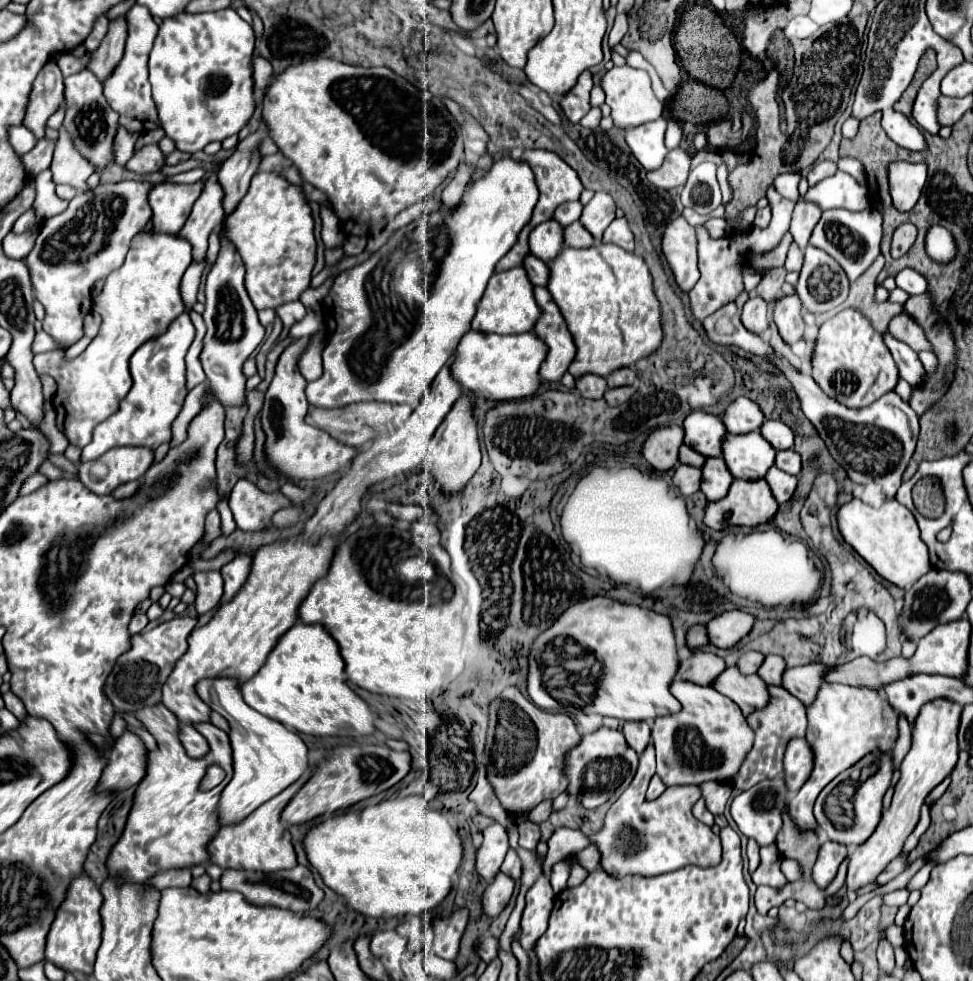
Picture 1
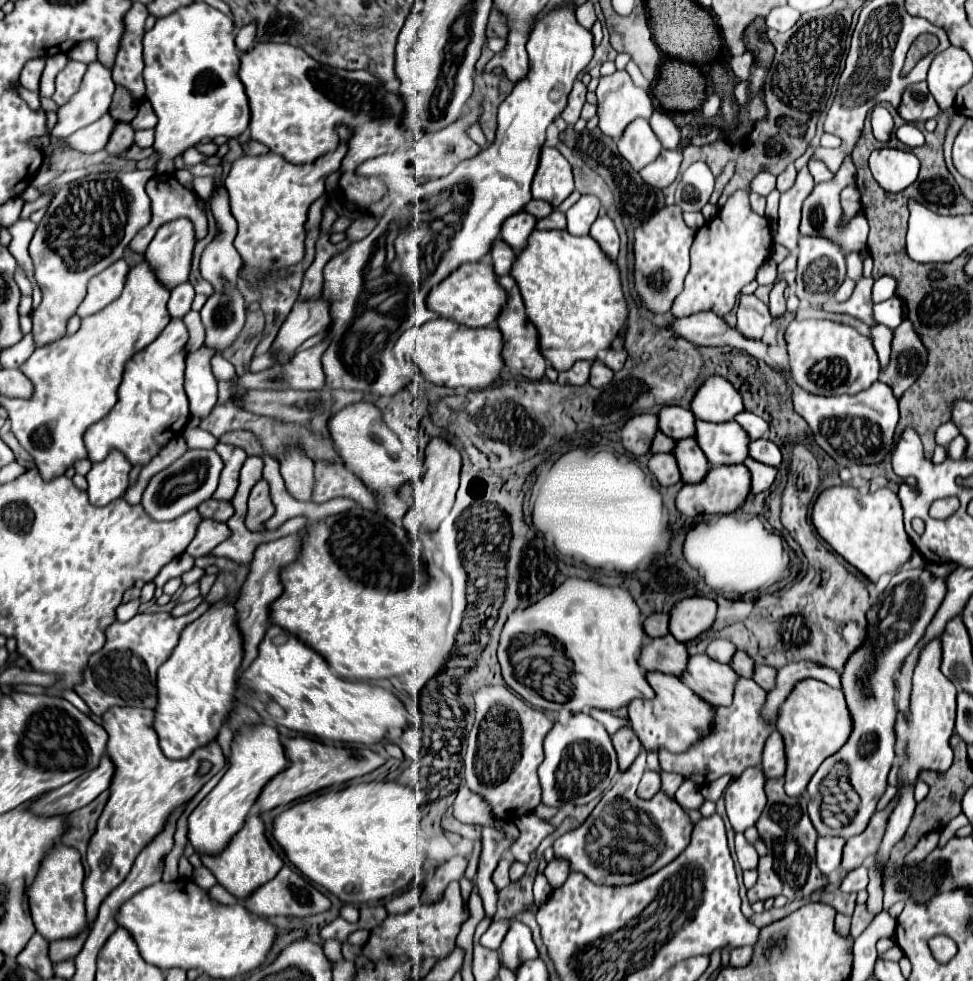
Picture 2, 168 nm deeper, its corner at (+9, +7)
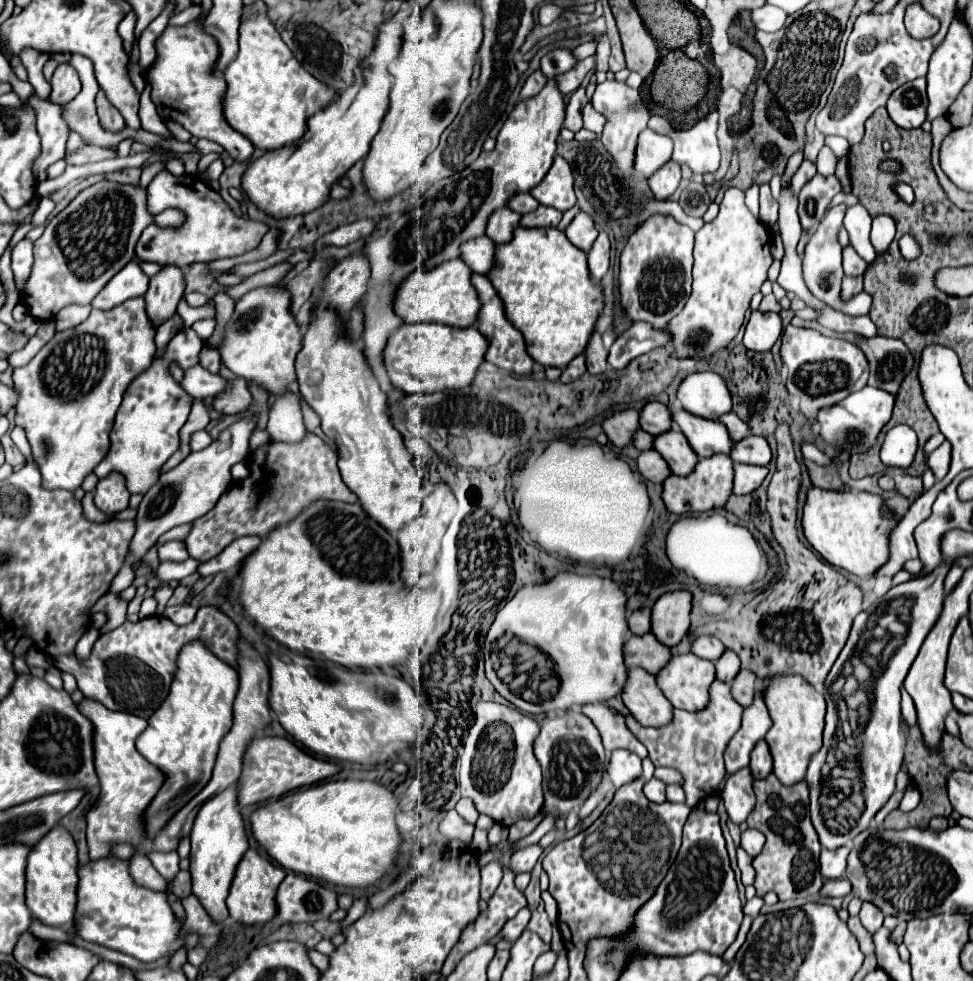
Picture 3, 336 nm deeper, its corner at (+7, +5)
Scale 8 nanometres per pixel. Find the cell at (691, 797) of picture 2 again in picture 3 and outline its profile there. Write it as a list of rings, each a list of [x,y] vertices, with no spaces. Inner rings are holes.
[[[656,768],[654,776],[658,780],[662,780],[664,784],[678,784],[678,786],[682,786],[682,774],[674,772],[674,768]]]

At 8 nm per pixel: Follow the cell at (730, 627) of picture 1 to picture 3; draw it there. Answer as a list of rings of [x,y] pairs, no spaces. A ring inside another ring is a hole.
[[[668,592],[652,608],[652,634],[666,646],[676,646],[690,630],[692,594]]]

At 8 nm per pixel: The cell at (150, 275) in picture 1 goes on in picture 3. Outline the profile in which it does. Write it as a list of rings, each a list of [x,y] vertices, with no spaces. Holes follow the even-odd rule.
[[[136,296],[112,310],[92,310],[86,322],[64,332],[56,332],[54,320],[42,322],[28,344],[8,356],[10,366],[14,366],[14,386],[20,390],[20,400],[16,404],[16,424],[26,432],[28,444],[32,448],[32,458],[42,472],[42,486],[46,490],[62,488],[72,492],[82,484],[84,476],[90,474],[92,468],[98,466],[106,456],[110,446],[108,434],[114,424],[116,410],[122,402],[122,394],[132,378],[150,366],[156,352],[156,328],[150,328],[150,318],[146,316],[144,304],[146,302],[142,296]]]

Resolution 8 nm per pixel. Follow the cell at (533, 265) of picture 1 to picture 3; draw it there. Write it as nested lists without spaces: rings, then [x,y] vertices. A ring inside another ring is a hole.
[[[480,236],[462,244],[462,260],[476,272],[488,274],[496,260],[496,244],[488,236]]]

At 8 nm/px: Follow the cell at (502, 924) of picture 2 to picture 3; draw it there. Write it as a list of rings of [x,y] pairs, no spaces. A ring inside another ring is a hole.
[[[522,908],[514,918],[510,918],[510,920],[502,926],[500,936],[502,936],[506,942],[518,940],[518,936],[524,932],[528,920],[530,920],[530,910],[528,910],[528,908]]]

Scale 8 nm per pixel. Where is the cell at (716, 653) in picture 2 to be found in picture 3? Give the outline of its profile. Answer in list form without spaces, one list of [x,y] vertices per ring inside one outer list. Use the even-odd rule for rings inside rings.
[[[698,636],[692,642],[692,652],[696,656],[706,658],[706,660],[712,660],[712,662],[716,662],[718,656],[722,656],[724,650],[726,650],[724,644],[718,638],[714,638],[714,636]]]

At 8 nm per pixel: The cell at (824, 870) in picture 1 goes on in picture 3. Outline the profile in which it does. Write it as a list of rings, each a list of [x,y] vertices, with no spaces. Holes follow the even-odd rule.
[[[842,846],[842,848],[836,848],[836,850],[822,848],[822,854],[820,854],[820,872],[822,872],[822,876],[828,878],[828,880],[842,878],[844,870],[846,870],[848,854],[850,854],[850,846]]]

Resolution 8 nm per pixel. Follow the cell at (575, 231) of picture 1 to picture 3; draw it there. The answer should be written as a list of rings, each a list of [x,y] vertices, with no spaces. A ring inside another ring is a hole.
[[[540,206],[536,212],[524,214],[522,216],[522,226],[526,228],[546,228],[546,226],[558,226],[562,220],[562,212],[548,208],[548,206]]]

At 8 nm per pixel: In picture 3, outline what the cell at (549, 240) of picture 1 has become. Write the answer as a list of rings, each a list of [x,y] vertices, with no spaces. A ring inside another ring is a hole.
[[[500,208],[490,216],[486,236],[492,238],[496,244],[508,244],[514,238],[514,230],[518,226],[520,226],[520,214],[512,212],[510,208]]]

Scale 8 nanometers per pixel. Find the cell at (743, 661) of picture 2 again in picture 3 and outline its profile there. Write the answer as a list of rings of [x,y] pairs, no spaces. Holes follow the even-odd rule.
[[[726,650],[722,654],[722,658],[716,660],[716,678],[722,682],[732,684],[734,676],[738,676],[738,670],[740,670],[740,660],[738,660],[736,652]]]

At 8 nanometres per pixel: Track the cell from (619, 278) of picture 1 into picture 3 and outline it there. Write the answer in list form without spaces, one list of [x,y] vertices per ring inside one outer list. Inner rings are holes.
[[[516,228],[510,244],[502,244],[496,250],[496,264],[490,270],[490,282],[498,290],[508,320],[522,330],[526,338],[528,354],[540,362],[542,366],[566,368],[574,356],[584,354],[592,332],[596,330],[596,322],[604,310],[604,294],[602,286],[592,282],[588,276],[586,254],[578,250],[566,234],[558,228]]]

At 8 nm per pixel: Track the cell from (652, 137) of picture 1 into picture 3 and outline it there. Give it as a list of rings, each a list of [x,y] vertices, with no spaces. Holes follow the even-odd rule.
[[[646,128],[638,136],[634,172],[642,178],[650,178],[662,164],[670,160],[670,156],[672,156],[672,140]]]

